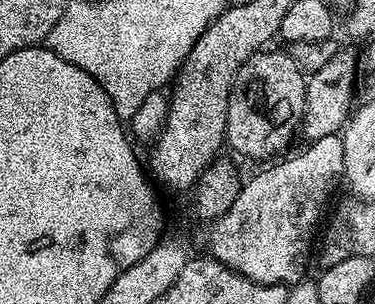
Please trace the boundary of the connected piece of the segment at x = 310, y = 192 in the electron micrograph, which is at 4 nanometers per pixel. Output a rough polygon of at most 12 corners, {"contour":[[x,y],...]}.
{"contour":[[339,133],[246,178],[206,252],[262,285],[304,280],[344,176]]}

